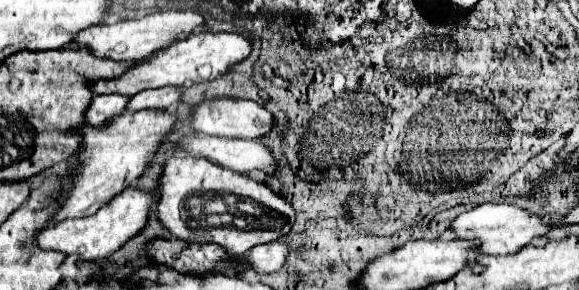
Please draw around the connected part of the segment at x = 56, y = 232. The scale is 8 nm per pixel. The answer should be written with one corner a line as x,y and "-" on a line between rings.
125,187
121,195
115,195
95,215
63,221
63,225
51,225
51,227
39,231
35,235
35,243
43,251
61,251
65,255
79,255
85,261
109,257
113,251
123,247
125,241
129,241
137,231
143,229
151,203
153,203
153,199
149,193

